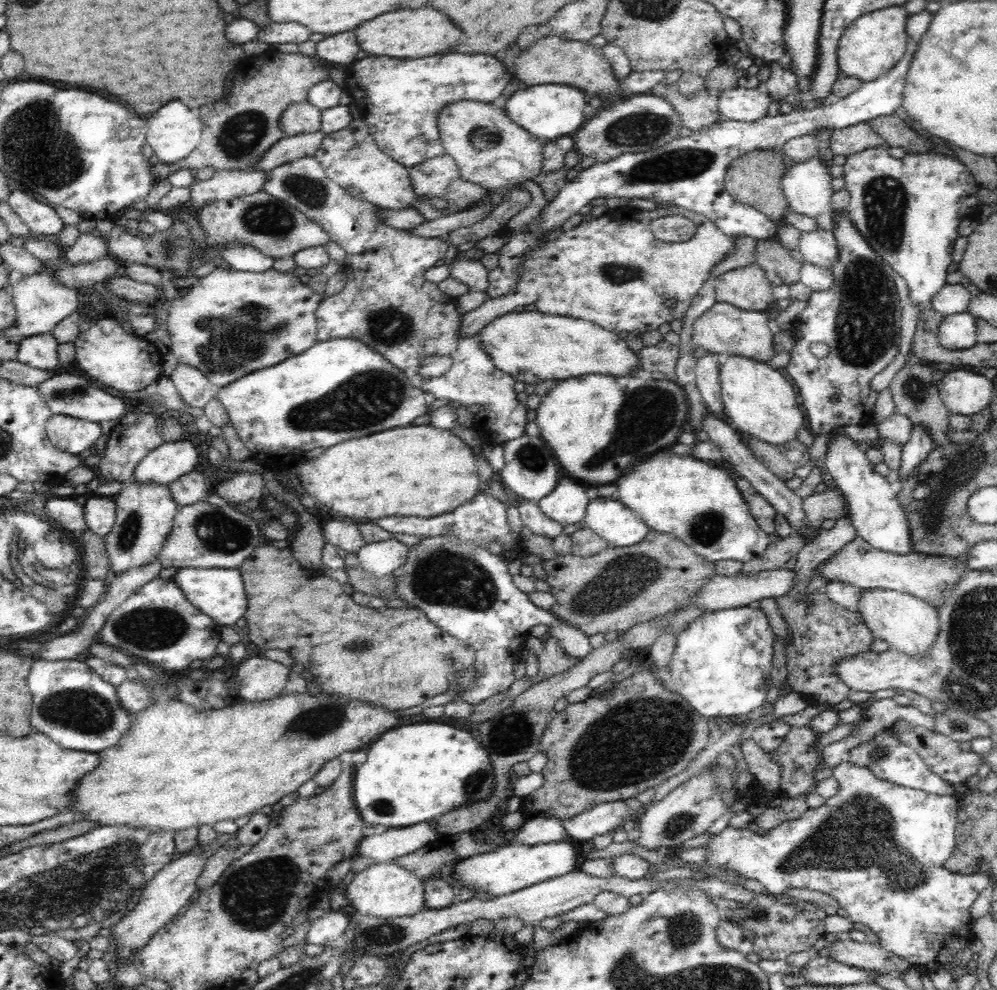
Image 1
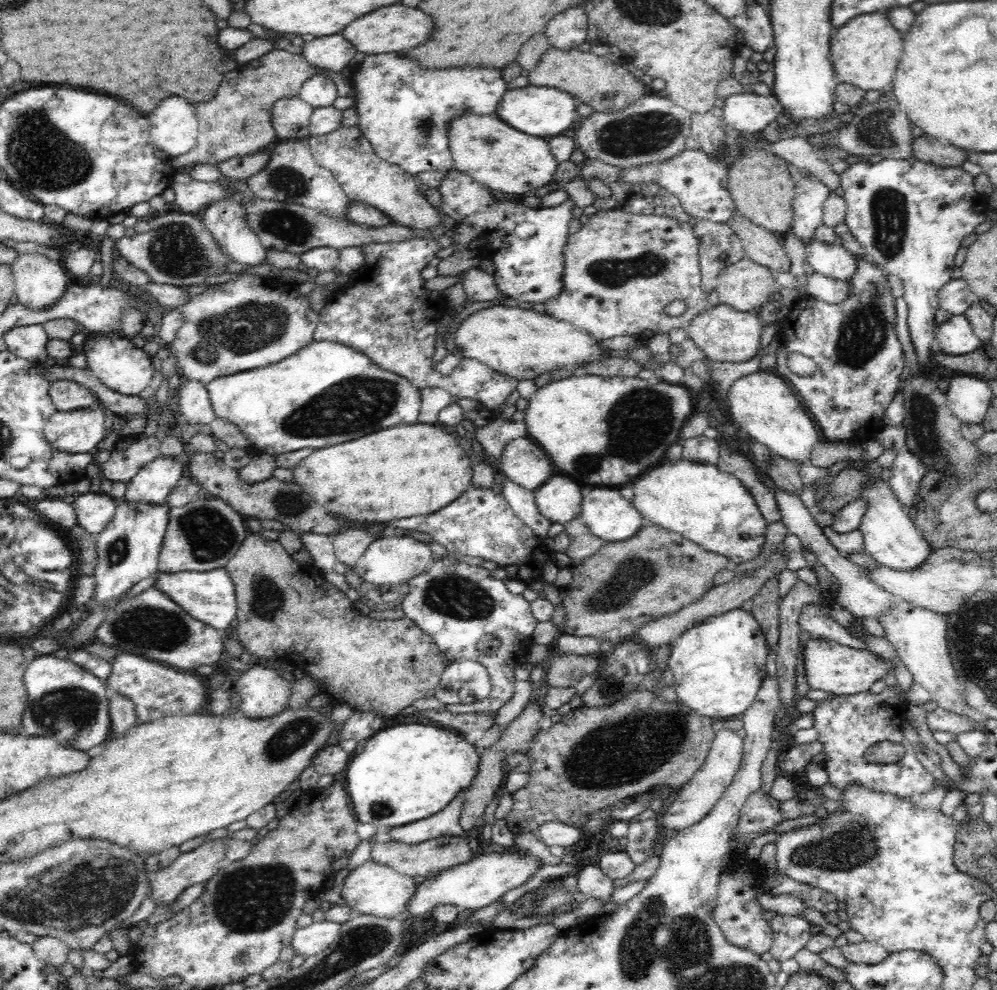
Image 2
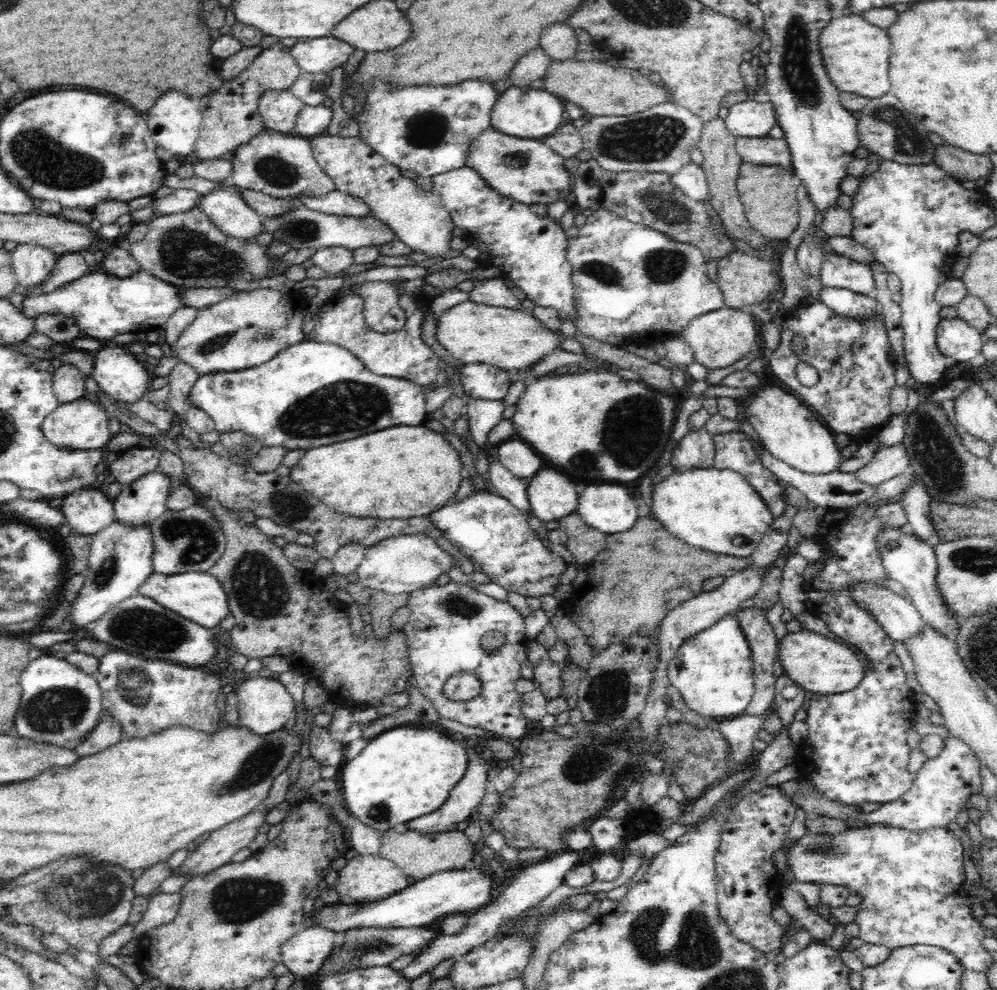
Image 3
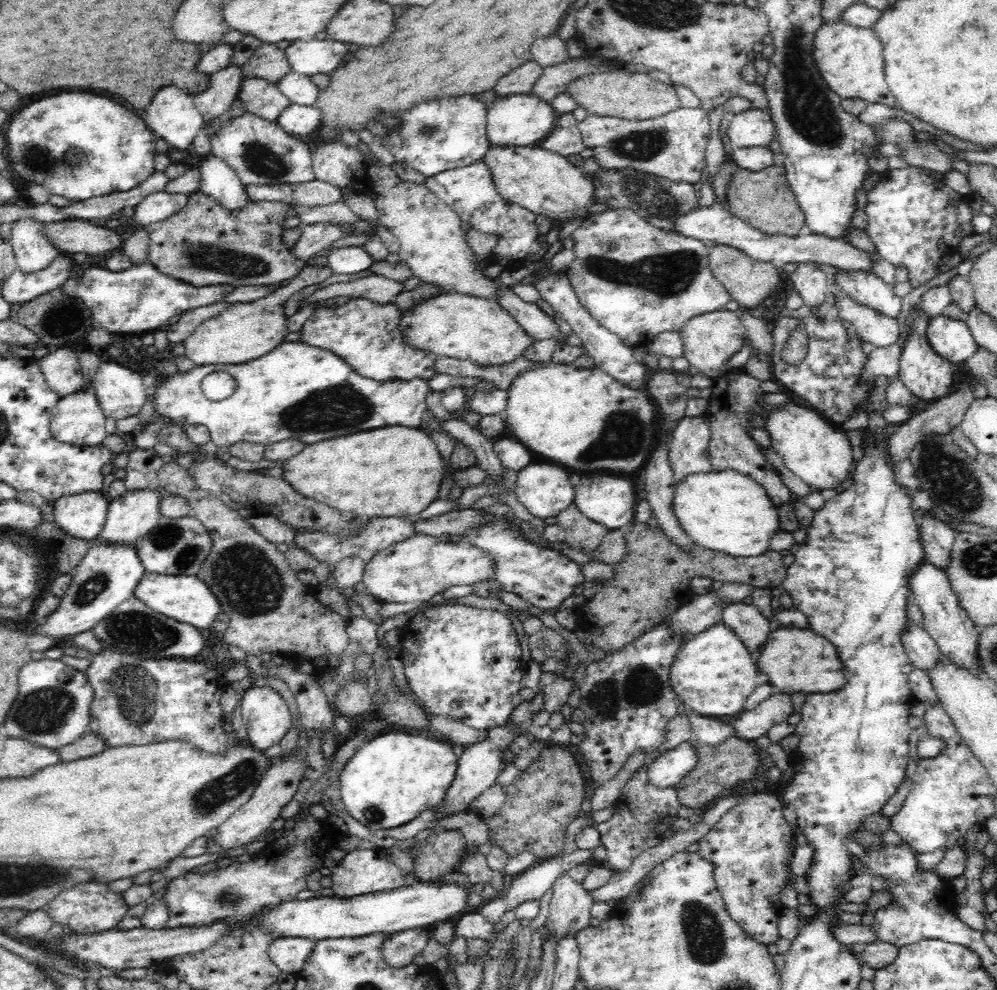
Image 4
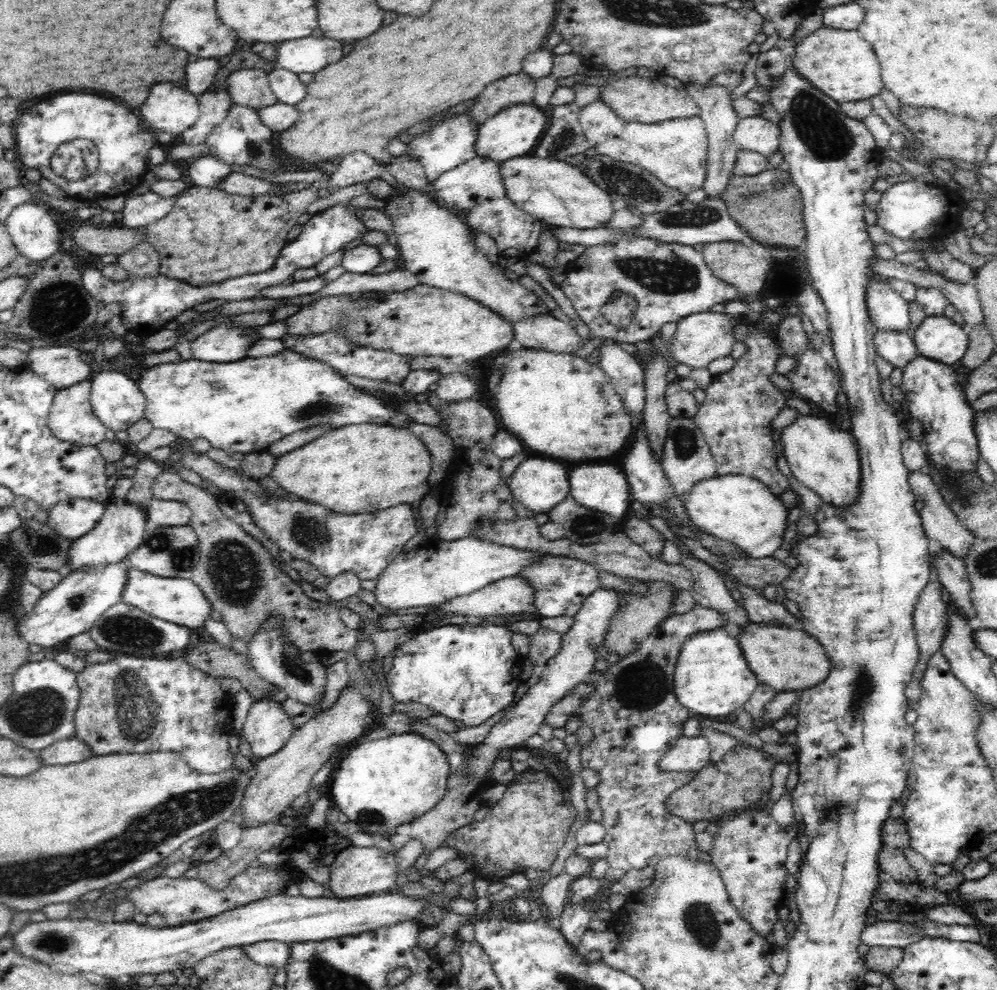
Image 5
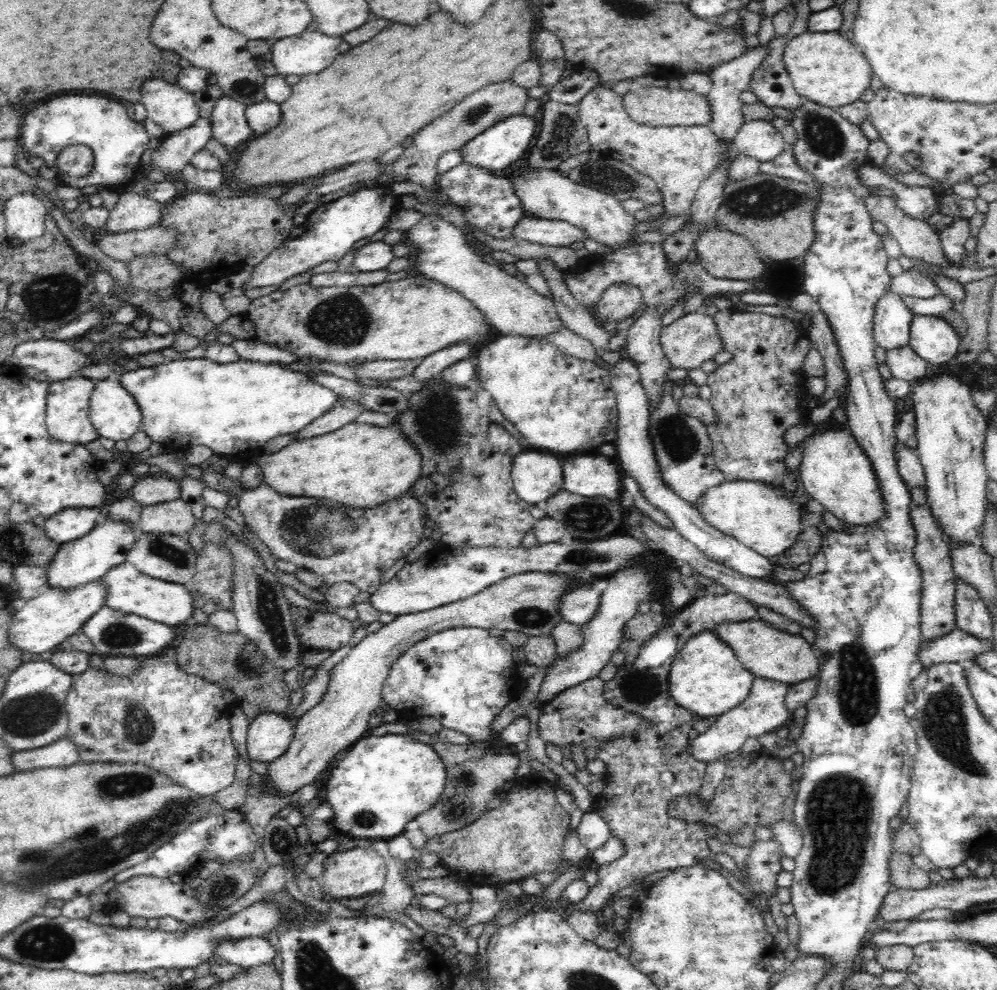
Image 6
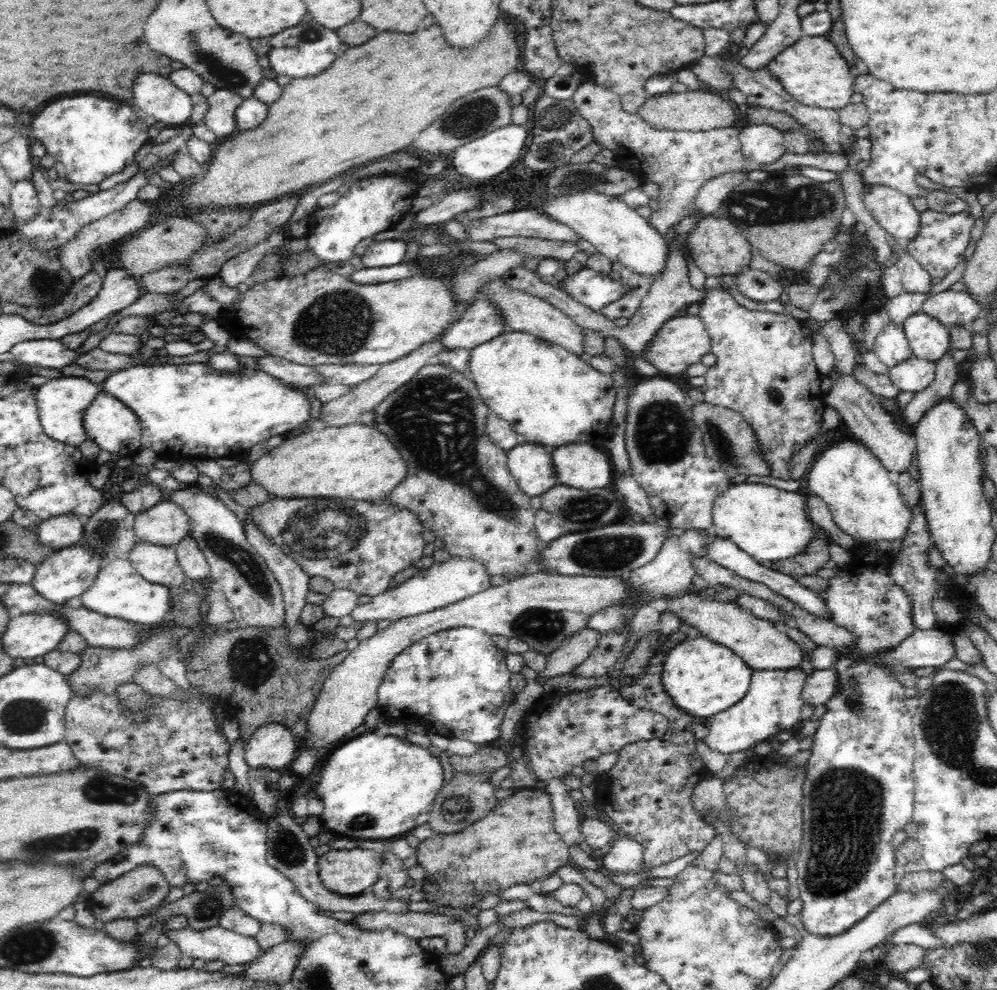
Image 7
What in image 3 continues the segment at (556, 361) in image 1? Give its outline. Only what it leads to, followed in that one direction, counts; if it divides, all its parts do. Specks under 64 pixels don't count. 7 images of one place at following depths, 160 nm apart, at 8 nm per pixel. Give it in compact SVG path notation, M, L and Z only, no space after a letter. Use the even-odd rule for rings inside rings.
M470 299L452 306L436 320L436 339L453 361L464 365L486 364L509 370L528 370L554 350L562 350L565 334L546 328L532 313L512 308L498 308Z

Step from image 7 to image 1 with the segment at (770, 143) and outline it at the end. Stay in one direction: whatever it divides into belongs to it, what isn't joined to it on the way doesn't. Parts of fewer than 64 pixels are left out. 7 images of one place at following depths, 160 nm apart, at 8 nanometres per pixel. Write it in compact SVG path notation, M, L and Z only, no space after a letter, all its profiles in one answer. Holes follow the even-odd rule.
M726 88L718 93L719 120L756 122L768 115L772 99L763 88Z

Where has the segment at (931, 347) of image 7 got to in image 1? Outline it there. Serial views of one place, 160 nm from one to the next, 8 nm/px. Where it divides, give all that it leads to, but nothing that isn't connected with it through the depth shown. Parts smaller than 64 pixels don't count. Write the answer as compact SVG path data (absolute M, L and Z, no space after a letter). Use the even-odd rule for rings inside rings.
M970 312L943 316L938 339L939 344L949 350L965 350L975 346L976 317Z

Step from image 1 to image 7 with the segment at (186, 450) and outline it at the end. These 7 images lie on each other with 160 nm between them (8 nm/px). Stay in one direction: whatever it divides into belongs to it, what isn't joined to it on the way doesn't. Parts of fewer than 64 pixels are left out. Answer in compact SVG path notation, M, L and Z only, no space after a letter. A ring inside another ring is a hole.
M76 544L62 550L52 551L37 565L31 585L46 600L55 602L57 605L64 604L70 598L84 594L84 591L92 586L102 568L102 561L103 556L91 546Z

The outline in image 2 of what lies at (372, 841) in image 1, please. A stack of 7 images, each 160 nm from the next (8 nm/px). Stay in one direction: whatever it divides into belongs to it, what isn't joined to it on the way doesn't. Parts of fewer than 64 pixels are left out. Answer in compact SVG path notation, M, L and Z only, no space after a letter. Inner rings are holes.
M466 789L461 790L438 814L420 819L405 826L398 826L389 831L390 842L400 842L416 846L420 842L432 840L438 836L464 836L466 831L459 824L462 806L466 802Z

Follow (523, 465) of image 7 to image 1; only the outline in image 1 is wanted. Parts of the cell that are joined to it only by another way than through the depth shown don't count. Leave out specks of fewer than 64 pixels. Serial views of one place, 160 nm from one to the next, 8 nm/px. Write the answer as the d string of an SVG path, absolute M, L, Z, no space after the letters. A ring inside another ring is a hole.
M564 478L558 482L558 486L550 494L541 498L537 505L556 523L576 524L583 520L592 497L588 486L584 488L570 478Z

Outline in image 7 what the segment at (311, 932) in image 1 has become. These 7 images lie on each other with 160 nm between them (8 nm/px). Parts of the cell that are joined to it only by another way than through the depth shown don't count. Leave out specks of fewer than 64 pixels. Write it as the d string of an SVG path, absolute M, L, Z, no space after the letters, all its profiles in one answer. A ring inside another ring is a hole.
M166 920L161 922L161 930L159 932L170 938L172 942L175 942L184 956L206 961L222 961L224 965L236 965L257 961L263 955L262 948L258 946L254 937L232 932L222 928L220 925L204 930L194 930L188 926L172 931L166 927L165 922Z

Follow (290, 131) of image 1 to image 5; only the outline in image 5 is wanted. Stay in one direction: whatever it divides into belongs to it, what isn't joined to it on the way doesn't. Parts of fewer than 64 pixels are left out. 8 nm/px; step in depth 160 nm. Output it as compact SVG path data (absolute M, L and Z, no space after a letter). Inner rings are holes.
M243 68L232 71L225 80L232 102L260 110L277 102L269 87L268 73L262 69Z

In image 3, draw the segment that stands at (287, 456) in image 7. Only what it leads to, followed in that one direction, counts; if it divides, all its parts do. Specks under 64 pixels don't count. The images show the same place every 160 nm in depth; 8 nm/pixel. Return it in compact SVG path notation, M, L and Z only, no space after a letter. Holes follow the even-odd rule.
M418 425L394 426L374 434L364 434L360 438L336 442L332 446L312 448L291 469L289 477L302 490L319 498L340 514L390 520L431 515L454 499L465 473L460 454L444 440L443 435Z

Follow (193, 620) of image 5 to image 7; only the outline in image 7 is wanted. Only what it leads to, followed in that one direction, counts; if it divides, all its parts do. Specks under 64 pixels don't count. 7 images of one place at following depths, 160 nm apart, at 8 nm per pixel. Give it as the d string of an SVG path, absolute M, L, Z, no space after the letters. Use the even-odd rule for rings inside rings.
M128 557L114 558L110 564L100 569L96 580L80 595L82 606L106 617L122 618L145 626L155 626L167 622L170 610L169 587L144 580L133 567Z

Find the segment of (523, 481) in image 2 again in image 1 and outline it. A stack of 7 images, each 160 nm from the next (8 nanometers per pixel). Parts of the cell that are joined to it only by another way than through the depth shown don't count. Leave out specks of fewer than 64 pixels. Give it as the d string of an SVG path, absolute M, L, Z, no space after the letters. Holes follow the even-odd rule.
M524 434L518 438L508 441L503 446L504 468L500 470L497 477L508 489L509 493L516 499L526 499L537 504L537 502L550 494L560 482L560 466L556 461L553 450L543 439Z

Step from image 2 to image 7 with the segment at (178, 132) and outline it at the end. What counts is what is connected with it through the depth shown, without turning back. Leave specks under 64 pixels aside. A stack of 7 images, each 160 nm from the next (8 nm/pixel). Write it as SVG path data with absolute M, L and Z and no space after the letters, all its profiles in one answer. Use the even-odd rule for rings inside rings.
M159 74L140 76L140 82L134 88L132 106L172 127L188 122L192 112L190 94L174 86L167 76Z

